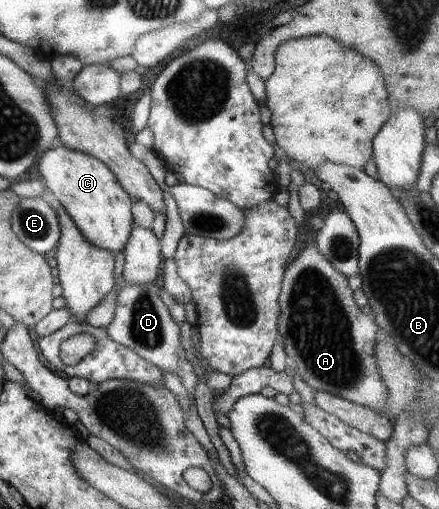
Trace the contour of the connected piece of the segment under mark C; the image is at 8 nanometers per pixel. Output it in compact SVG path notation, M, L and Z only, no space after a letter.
M57 143L43 151L37 168L37 172L45 180L47 190L52 194L51 200L63 208L87 243L113 255L124 250L133 224L129 213L133 201L103 162Z

